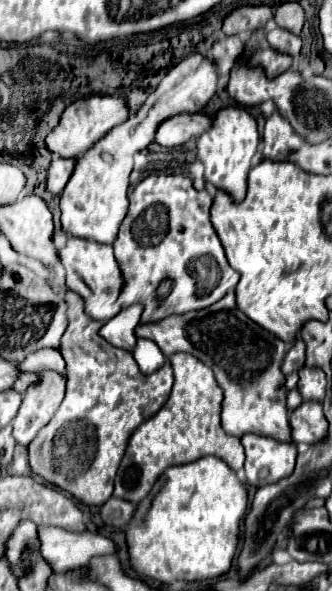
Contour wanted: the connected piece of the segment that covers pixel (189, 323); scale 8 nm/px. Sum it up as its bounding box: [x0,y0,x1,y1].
[136,292,292,442]

